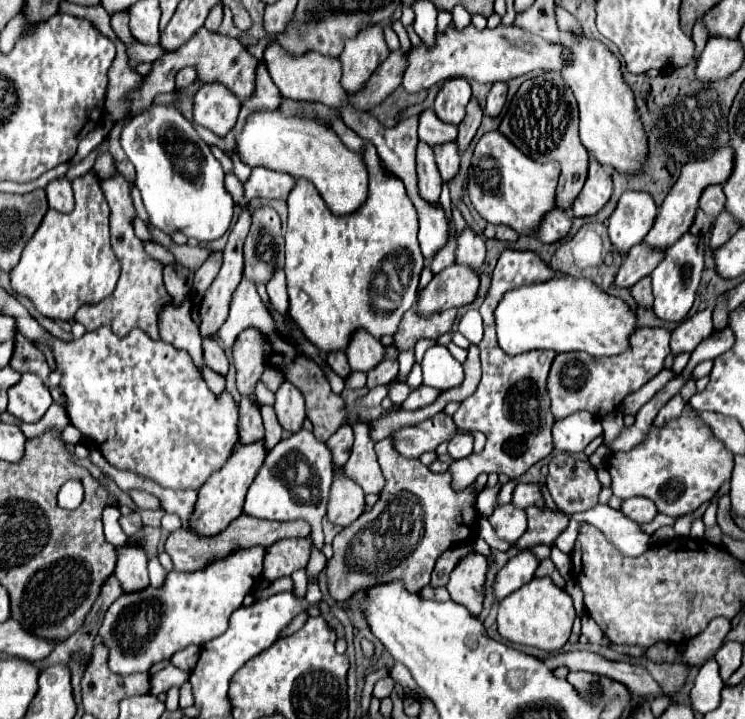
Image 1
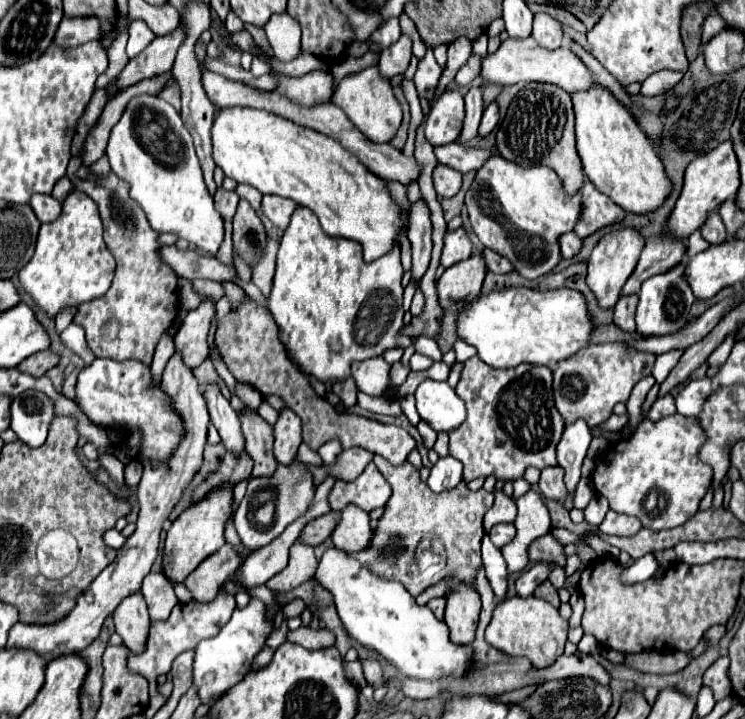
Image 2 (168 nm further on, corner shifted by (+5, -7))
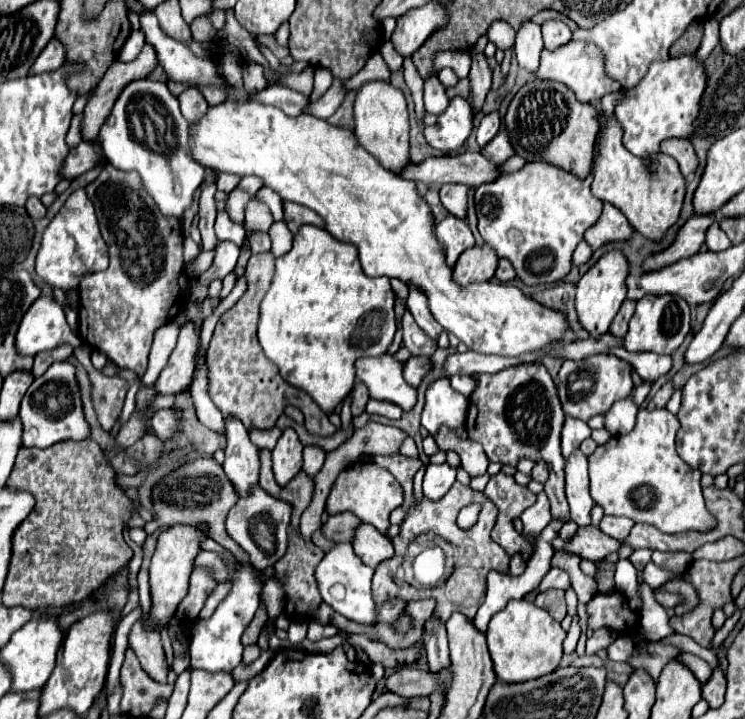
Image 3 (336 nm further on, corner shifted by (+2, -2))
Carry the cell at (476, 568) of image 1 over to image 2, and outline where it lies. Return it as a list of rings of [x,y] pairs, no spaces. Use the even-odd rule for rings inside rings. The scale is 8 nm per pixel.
[[[459,586],[447,596],[445,622],[449,626],[449,640],[461,646],[469,646],[475,638],[475,628],[479,622],[481,600],[479,594],[467,586]]]

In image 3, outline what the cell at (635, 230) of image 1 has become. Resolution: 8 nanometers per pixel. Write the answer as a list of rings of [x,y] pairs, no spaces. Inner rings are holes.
[[[618,249],[604,253],[578,281],[576,291],[576,311],[580,323],[590,331],[592,337],[598,337],[608,331],[612,319],[616,317],[622,301],[626,299],[626,277],[628,277],[628,261],[626,255]]]

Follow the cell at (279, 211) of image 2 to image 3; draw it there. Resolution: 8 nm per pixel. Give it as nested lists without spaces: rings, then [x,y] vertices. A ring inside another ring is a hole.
[[[284,201],[284,221],[292,233],[296,233],[304,223],[324,227],[324,221],[322,217],[318,217],[318,213],[306,209],[304,205],[294,205],[292,201]]]

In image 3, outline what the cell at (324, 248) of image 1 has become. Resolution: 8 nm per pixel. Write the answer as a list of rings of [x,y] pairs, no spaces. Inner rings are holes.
[[[304,225],[294,235],[294,245],[288,253],[276,259],[272,285],[260,305],[258,341],[270,361],[280,369],[280,375],[292,385],[304,389],[326,413],[330,413],[354,385],[354,361],[358,357],[384,355],[384,337],[390,331],[394,339],[394,291],[390,277],[366,277],[358,261],[358,249],[338,241],[326,229]]]

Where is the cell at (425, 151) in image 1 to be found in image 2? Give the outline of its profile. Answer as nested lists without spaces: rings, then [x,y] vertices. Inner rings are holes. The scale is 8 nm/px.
[[[423,200],[415,202],[409,212],[409,242],[411,242],[411,282],[419,288],[419,280],[427,272],[431,260],[431,220]]]

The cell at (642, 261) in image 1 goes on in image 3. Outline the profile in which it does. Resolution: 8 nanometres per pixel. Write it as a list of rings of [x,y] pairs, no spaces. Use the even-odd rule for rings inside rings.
[[[692,215],[678,231],[674,243],[656,253],[656,255],[650,255],[646,257],[646,261],[642,263],[642,271],[652,271],[652,269],[662,269],[666,265],[672,265],[680,259],[686,259],[686,257],[692,257],[700,251],[702,243],[704,243],[704,235],[706,235],[706,229],[712,225],[714,221],[714,215]]]

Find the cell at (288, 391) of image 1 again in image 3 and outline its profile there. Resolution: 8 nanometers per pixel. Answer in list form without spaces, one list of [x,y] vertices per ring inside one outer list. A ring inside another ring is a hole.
[[[286,427],[272,451],[274,477],[280,485],[286,485],[302,469],[302,443],[292,427]]]

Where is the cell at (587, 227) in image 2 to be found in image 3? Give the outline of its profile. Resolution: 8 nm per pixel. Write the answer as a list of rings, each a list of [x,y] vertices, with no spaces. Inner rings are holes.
[[[604,203],[600,219],[596,221],[594,227],[590,227],[584,233],[584,239],[592,249],[598,249],[608,241],[622,241],[628,239],[630,235],[632,235],[632,225],[626,221],[626,215],[618,211],[614,205]]]

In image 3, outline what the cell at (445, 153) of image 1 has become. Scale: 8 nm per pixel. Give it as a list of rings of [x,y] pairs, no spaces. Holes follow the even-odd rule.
[[[442,185],[440,199],[452,215],[466,217],[466,193],[468,193],[466,185]]]

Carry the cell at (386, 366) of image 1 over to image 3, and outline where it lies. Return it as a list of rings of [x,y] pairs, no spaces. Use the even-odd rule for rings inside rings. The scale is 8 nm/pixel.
[[[410,357],[404,363],[404,379],[406,383],[410,383],[412,387],[420,385],[420,379],[424,377],[424,373],[430,369],[430,359],[426,357]]]

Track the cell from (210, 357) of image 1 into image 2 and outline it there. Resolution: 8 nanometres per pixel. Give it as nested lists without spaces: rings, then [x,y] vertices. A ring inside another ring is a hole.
[[[207,386],[205,390],[207,390],[205,400],[207,400],[211,422],[217,428],[225,450],[231,452],[235,458],[239,458],[245,450],[245,436],[241,432],[241,420],[237,412],[231,408],[229,400],[221,396],[217,386]]]

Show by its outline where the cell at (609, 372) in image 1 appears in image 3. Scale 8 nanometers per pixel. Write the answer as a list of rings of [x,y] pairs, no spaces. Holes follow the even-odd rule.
[[[590,355],[582,361],[564,361],[558,373],[558,397],[568,417],[588,421],[598,413],[606,413],[616,401],[626,399],[632,389],[632,365],[618,359],[616,355]]]

